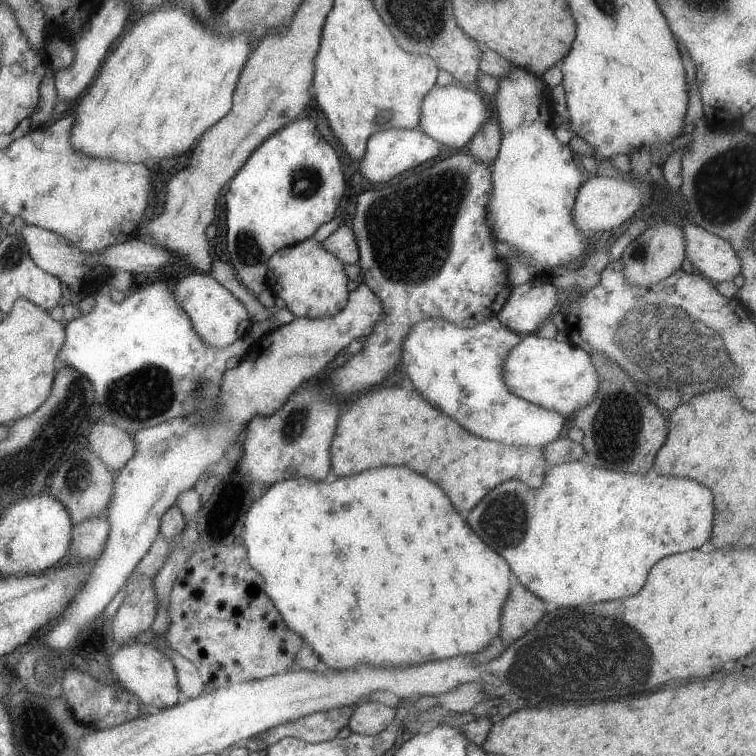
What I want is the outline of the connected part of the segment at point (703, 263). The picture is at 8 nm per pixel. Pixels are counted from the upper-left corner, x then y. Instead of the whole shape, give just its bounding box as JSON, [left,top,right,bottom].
[682,222,740,285]

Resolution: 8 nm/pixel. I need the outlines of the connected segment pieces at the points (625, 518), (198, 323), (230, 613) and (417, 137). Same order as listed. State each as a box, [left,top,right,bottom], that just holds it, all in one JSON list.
[[467,459,713,608],[172,272,253,349],[165,544,304,692],[360,129,440,184]]

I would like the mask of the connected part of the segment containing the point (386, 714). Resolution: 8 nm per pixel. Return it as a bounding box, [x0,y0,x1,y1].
[347,702,396,735]

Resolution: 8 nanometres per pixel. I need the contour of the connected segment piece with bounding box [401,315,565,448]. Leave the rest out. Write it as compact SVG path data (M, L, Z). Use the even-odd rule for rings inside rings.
M495 315L483 319L469 329L458 327L450 322L441 322L441 320L423 319L409 329L403 341L401 366L409 376L409 380L413 382L415 390L421 392L431 406L443 410L443 414L453 418L467 432L504 445L542 448L561 434L565 417L523 400L509 391L504 383L501 374L504 356L521 338L522 335L505 328Z

